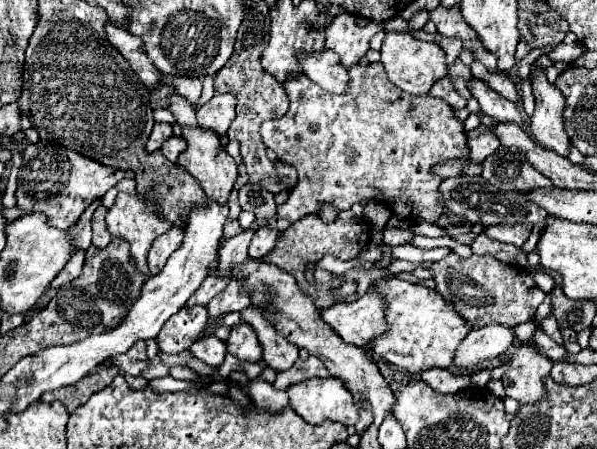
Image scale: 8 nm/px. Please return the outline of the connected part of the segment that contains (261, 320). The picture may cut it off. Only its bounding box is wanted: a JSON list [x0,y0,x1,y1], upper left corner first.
[241,305,299,371]

